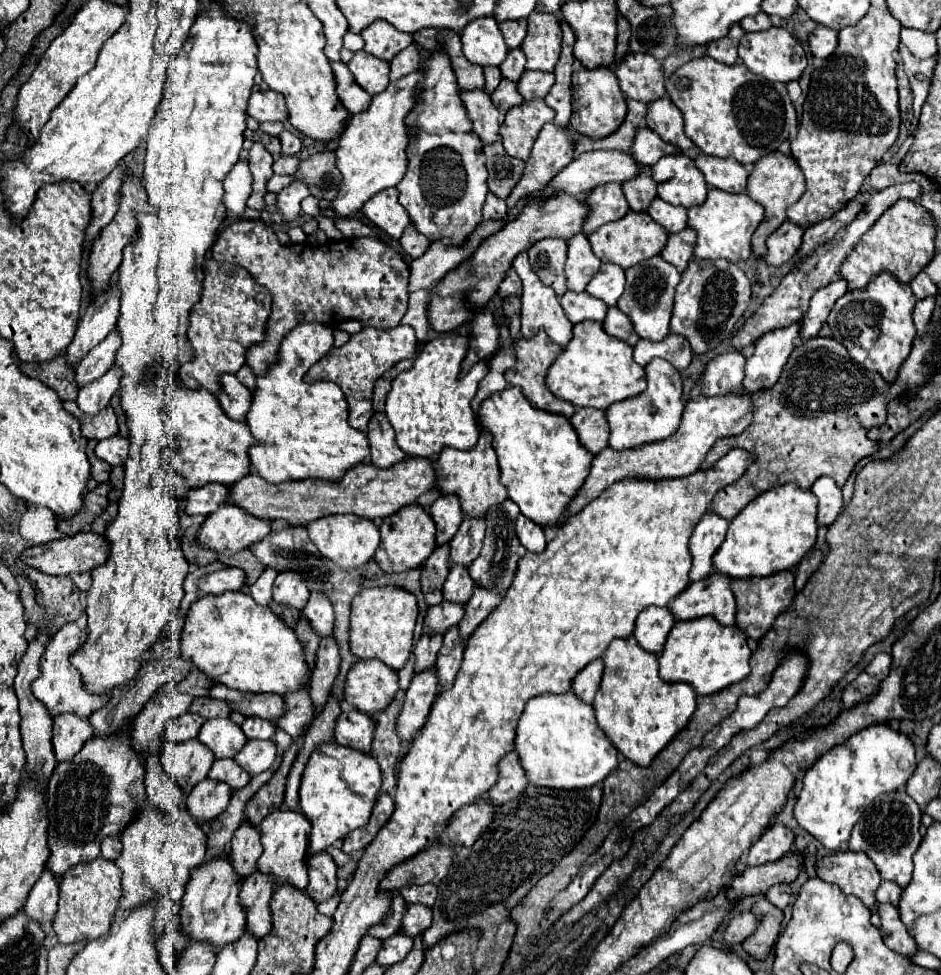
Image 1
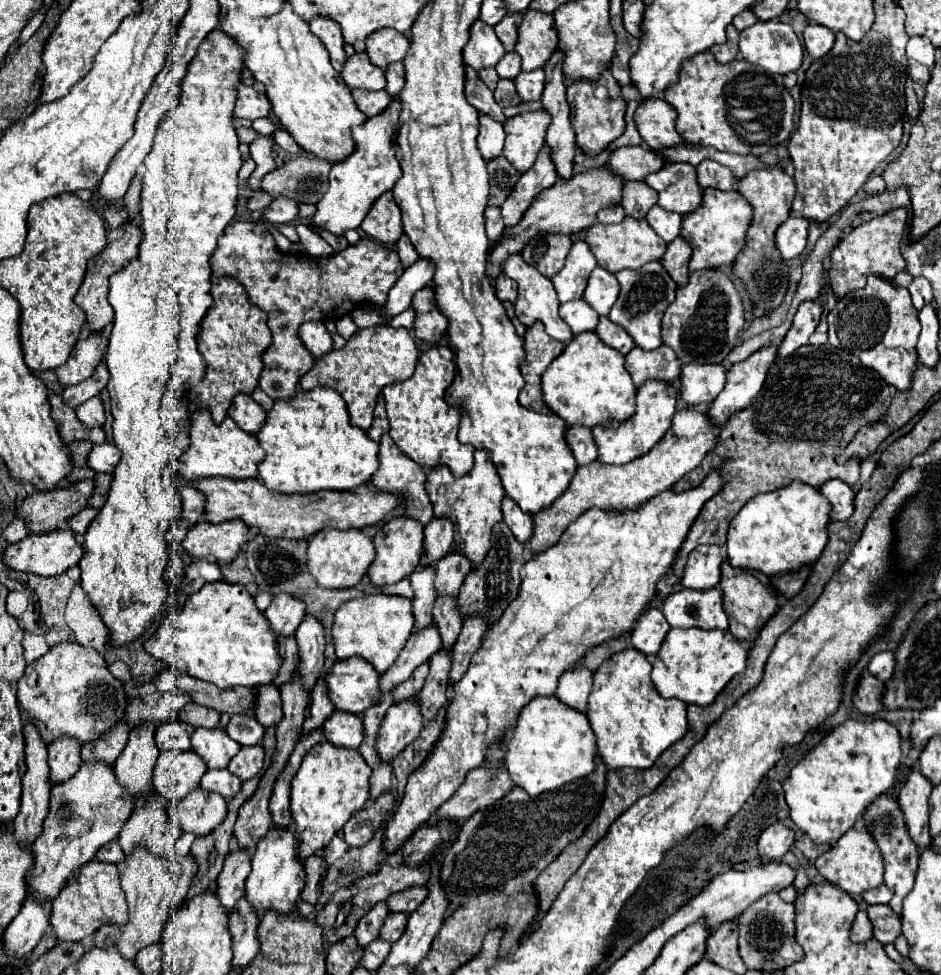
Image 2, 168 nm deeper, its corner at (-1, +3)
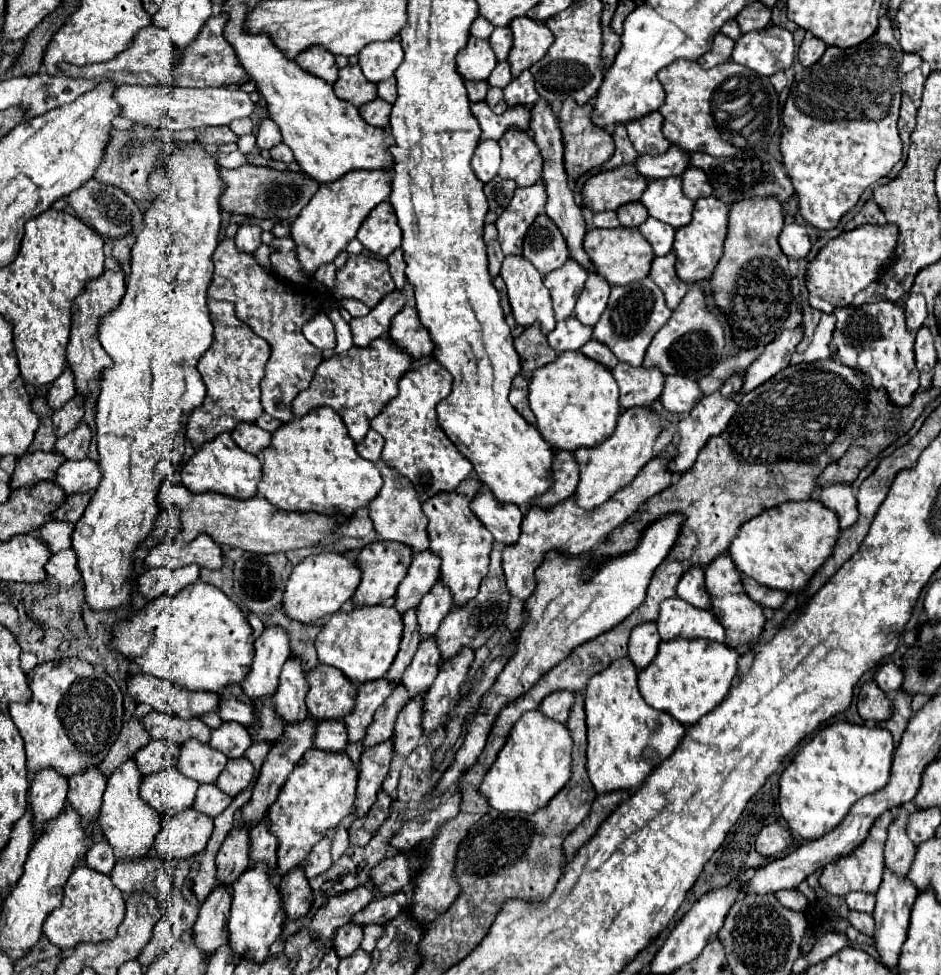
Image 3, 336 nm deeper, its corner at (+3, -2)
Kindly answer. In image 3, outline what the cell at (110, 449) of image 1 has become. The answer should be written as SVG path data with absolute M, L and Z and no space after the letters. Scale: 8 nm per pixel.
M89 457L79 461L65 461L57 469L57 479L55 479L55 483L61 485L61 489L67 495L81 491L95 491L99 481L101 481L101 465Z

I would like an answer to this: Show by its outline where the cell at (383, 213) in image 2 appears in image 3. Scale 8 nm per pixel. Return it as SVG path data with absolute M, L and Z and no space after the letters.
M389 201L379 203L367 215L365 223L359 227L357 239L367 251L381 257L389 257L401 245L401 229Z

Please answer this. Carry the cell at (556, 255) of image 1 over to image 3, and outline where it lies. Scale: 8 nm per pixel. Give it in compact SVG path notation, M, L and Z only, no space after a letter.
M545 213L529 227L523 239L523 257L531 261L543 277L553 269L559 269L569 259L569 249L561 231Z

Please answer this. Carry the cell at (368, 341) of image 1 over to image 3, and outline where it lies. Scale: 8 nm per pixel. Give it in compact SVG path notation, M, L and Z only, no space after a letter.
M379 337L369 347L351 347L345 353L333 355L319 363L309 389L301 391L297 399L293 399L295 417L303 417L315 407L329 405L333 407L343 423L349 429L349 435L355 443L361 443L369 431L371 419L381 413L383 405L397 395L397 383L405 371L411 369L413 359L403 351L403 347L395 345L389 337Z

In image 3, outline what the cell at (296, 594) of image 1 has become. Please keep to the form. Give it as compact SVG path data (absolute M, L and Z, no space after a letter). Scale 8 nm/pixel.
M265 627L261 637L255 641L255 659L247 679L243 681L243 691L251 699L269 695L279 685L279 673L283 663L289 659L289 635L281 627Z

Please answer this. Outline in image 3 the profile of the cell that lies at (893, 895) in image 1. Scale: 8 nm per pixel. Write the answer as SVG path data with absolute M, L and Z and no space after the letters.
M849 893L845 899L847 899L849 909L855 909L855 911L871 913L875 907L875 895L871 893Z

